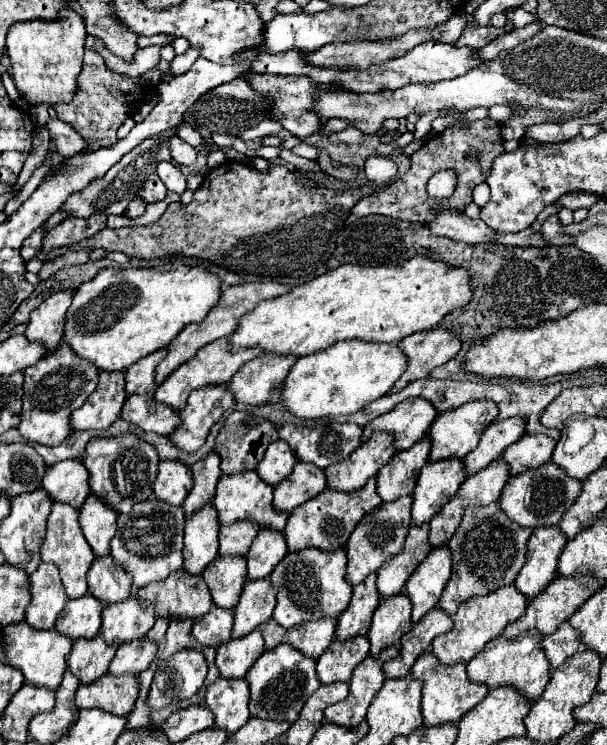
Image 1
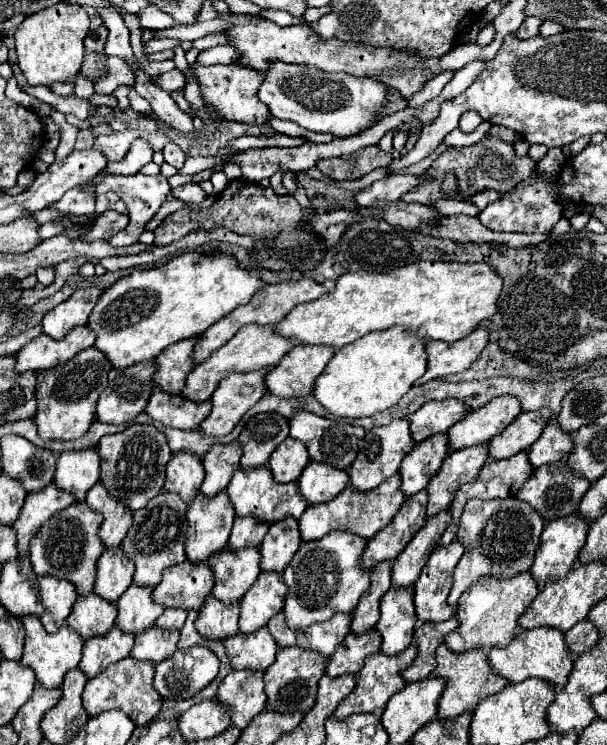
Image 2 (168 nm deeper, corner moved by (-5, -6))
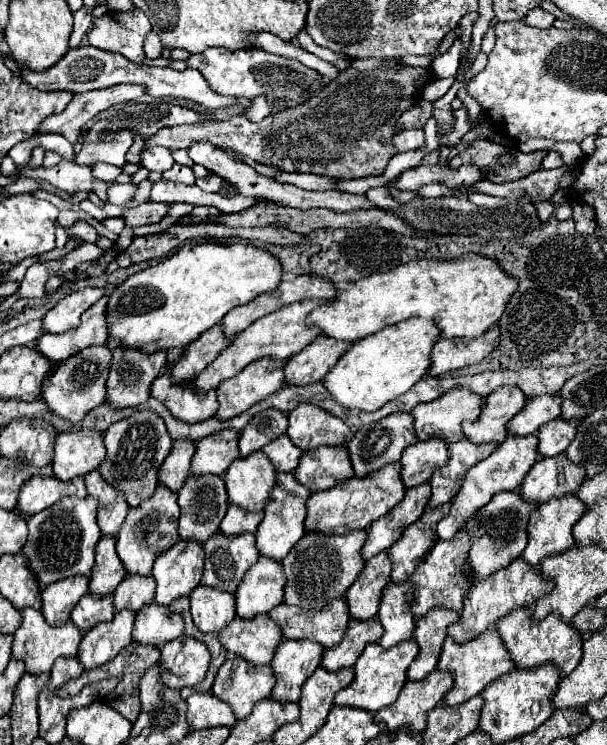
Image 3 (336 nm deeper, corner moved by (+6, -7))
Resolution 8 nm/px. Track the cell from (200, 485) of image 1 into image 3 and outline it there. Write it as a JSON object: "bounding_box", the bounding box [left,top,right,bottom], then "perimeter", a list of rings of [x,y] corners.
{"bounding_box":[191,429,239,477],"perimeter":[[[225,429],[197,441],[197,451],[191,461],[193,477],[223,475],[227,467],[239,457],[237,439],[239,433],[235,429]]]}

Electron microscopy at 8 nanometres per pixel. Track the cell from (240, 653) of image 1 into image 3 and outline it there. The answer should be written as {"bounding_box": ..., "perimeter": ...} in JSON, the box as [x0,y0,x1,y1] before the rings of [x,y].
{"bounding_box":[219,615,281,665],"perimeter":[[[267,615],[253,619],[235,617],[219,633],[219,641],[229,653],[251,665],[267,665],[277,643],[281,641],[281,635],[277,635],[277,625],[273,625],[273,619]]]}

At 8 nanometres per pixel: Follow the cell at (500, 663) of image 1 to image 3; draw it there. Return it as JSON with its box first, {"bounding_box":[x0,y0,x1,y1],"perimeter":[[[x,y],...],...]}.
{"bounding_box":[495,611,583,677],"perimeter":[[[513,611],[513,615],[507,615],[495,627],[517,669],[537,669],[541,665],[551,663],[565,677],[577,667],[577,663],[581,659],[581,643],[583,643],[581,635],[577,635],[571,625],[561,623],[561,619],[557,619],[557,615],[547,615],[537,625],[531,625],[527,611]]]}

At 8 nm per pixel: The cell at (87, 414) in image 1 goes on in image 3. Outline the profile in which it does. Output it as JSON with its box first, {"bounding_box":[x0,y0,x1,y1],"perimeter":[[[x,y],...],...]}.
{"bounding_box":[107,349,167,411],"perimeter":[[[113,349],[113,365],[109,369],[107,377],[107,403],[115,409],[121,411],[125,407],[137,407],[149,399],[149,387],[155,377],[163,373],[167,365],[167,353],[157,351],[157,353],[141,353],[141,351],[123,351],[123,349]]]}

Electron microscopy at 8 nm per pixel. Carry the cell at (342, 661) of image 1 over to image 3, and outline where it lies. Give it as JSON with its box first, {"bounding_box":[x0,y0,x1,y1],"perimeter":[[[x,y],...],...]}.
{"bounding_box":[321,619,381,671],"perimeter":[[[351,619],[345,631],[345,639],[341,639],[337,647],[323,651],[321,667],[325,671],[339,671],[353,667],[361,651],[369,643],[375,643],[379,637],[381,637],[381,623],[377,619],[367,619],[367,621]]]}

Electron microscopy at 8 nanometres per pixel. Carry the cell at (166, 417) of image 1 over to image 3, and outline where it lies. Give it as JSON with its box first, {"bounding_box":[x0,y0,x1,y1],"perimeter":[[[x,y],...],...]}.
{"bounding_box":[151,375,217,425],"perimeter":[[[159,375],[151,383],[151,397],[163,403],[175,419],[187,425],[205,421],[213,417],[213,411],[217,411],[215,389],[211,393],[193,391],[189,383],[185,387],[173,387],[173,383],[169,383],[169,375]]]}

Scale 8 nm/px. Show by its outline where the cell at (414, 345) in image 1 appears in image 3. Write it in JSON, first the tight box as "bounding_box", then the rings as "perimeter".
{"bounding_box":[427,327,497,375],"perimeter":[[[491,327],[485,335],[465,341],[465,339],[439,339],[431,351],[431,367],[427,375],[441,375],[447,371],[455,371],[473,363],[479,363],[487,357],[493,347],[497,347],[497,327]]]}

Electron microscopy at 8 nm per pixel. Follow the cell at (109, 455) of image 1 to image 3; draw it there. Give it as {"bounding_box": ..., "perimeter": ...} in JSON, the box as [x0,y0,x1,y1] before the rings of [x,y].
{"bounding_box":[99,411,173,507],"perimeter":[[[149,411],[135,413],[131,421],[125,419],[125,421],[113,423],[113,427],[107,429],[103,443],[107,447],[107,457],[99,465],[101,477],[107,483],[111,483],[117,491],[121,491],[131,507],[139,507],[141,501],[153,495],[157,487],[157,471],[165,455],[169,455],[173,447],[173,441],[169,439],[169,433],[165,431],[163,419]]]}

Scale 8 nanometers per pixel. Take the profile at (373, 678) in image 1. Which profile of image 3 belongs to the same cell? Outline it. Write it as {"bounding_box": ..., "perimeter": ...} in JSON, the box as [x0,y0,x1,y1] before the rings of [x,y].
{"bounding_box":[333,639,419,711],"perimeter":[[[413,639],[399,643],[397,647],[391,647],[391,649],[383,649],[379,643],[367,645],[353,667],[353,671],[355,671],[353,683],[349,687],[345,687],[343,691],[339,691],[335,695],[333,703],[339,707],[357,707],[357,709],[365,709],[365,711],[379,711],[381,707],[391,705],[397,699],[401,687],[405,685],[407,667],[411,665],[411,661],[415,659],[417,653],[419,653],[419,647]]]}

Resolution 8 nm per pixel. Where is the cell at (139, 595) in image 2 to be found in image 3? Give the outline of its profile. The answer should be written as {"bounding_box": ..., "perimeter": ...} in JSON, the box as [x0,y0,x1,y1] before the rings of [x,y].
{"bounding_box":[113,575,153,613],"perimeter":[[[127,575],[119,587],[113,591],[115,611],[129,609],[133,613],[141,611],[153,601],[153,577],[147,575]]]}

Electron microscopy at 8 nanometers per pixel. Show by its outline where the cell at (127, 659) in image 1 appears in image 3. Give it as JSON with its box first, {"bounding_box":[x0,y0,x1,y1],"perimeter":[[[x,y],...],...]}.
{"bounding_box":[133,603,183,649],"perimeter":[[[157,603],[143,607],[135,617],[135,629],[133,629],[135,643],[159,649],[165,643],[177,639],[181,633],[183,633],[181,615],[171,613],[167,607],[157,607]]]}

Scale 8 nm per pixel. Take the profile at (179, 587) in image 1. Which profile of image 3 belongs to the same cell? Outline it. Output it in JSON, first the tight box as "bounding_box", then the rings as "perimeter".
{"bounding_box":[153,541,203,605],"perimeter":[[[177,541],[153,565],[157,581],[155,603],[171,605],[175,599],[191,595],[203,575],[203,547],[197,541]]]}

